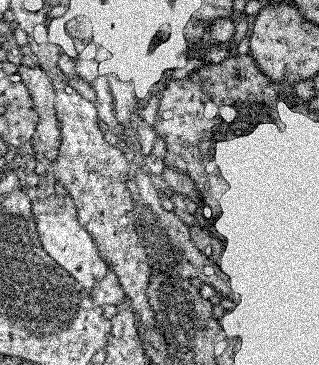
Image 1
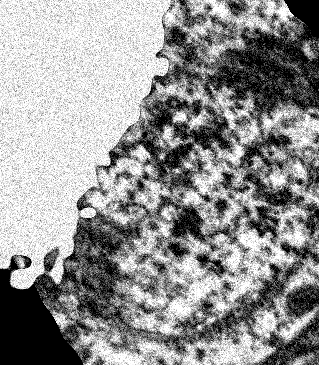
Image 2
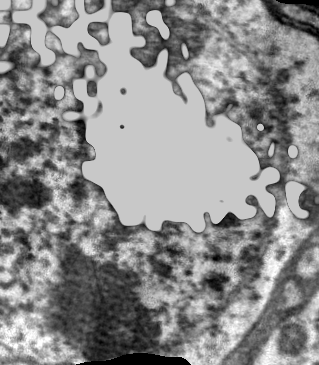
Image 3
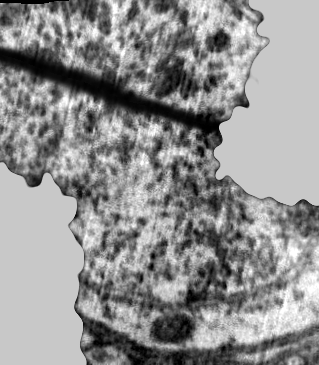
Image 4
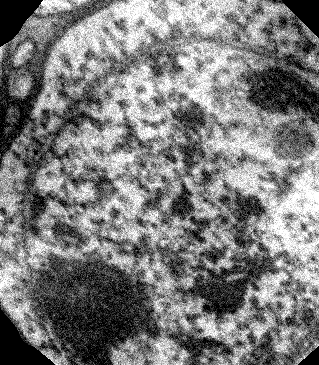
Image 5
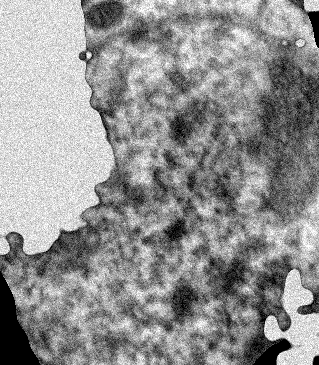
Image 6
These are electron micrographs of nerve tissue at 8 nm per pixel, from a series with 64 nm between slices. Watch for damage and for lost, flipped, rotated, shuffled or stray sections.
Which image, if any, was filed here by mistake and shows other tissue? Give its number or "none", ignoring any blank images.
1

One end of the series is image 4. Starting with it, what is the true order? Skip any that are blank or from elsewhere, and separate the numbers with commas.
4, 6, 2, 3, 5

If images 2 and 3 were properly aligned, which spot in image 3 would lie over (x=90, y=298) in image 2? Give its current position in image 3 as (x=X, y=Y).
(x=191, y=30)

